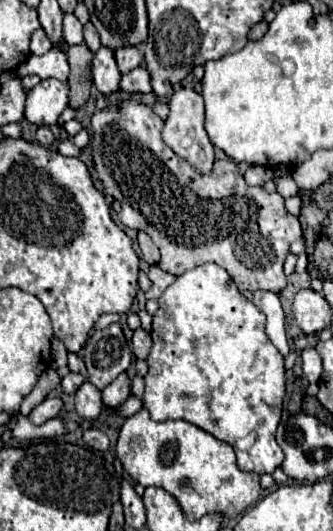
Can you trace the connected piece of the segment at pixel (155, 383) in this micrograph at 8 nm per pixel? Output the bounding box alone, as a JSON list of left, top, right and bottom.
[141,264,285,474]

